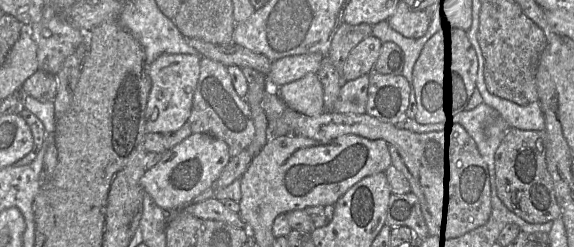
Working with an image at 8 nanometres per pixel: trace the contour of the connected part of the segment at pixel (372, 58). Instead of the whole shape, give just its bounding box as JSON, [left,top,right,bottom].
[343,34,382,80]

